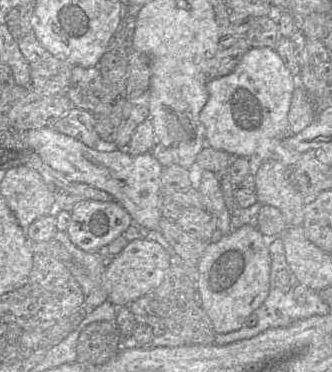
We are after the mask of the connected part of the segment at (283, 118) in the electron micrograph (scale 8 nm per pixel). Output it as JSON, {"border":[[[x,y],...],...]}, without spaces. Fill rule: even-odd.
{"border":[[[250,47],[230,74],[213,78],[207,82],[208,101],[200,112],[200,120],[205,126],[206,138],[210,147],[226,151],[237,157],[257,156],[262,161],[275,160],[288,167],[293,166],[302,153],[287,149],[282,142],[293,135],[290,131],[288,113],[297,85],[297,79],[284,65],[276,50],[269,47]]]}

